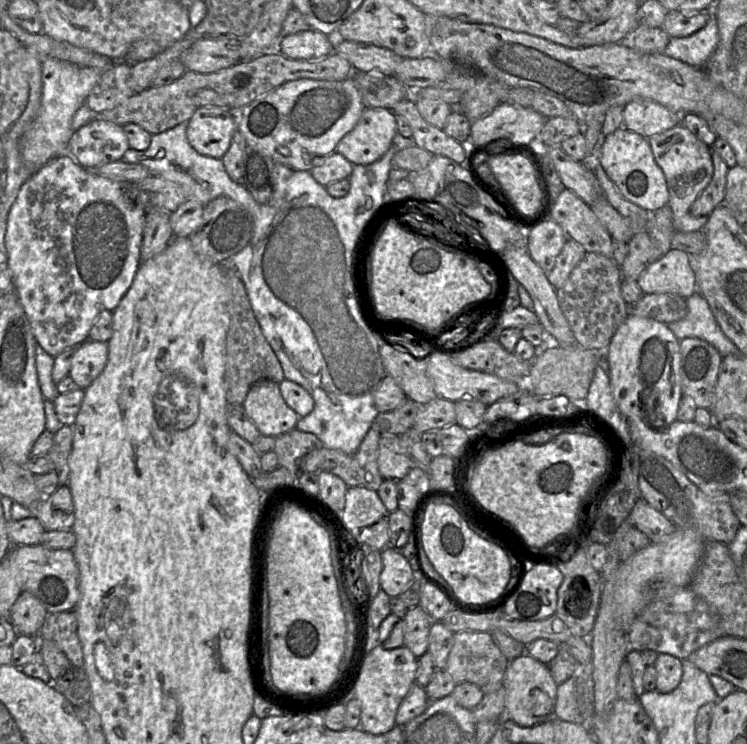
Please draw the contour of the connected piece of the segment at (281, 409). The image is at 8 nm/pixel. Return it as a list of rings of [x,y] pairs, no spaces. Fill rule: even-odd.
[[[261,380],[249,390],[243,406],[261,435],[277,437],[294,428],[299,415],[285,402],[279,383]]]

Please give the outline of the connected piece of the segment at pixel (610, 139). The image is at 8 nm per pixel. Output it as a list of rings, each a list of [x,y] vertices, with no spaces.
[[[625,127],[606,135],[601,146],[599,162],[621,195],[648,211],[668,205],[669,192],[662,169],[655,162],[648,139]]]

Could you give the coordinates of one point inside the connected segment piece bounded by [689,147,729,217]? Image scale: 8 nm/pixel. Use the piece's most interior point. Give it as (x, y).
(713, 195)

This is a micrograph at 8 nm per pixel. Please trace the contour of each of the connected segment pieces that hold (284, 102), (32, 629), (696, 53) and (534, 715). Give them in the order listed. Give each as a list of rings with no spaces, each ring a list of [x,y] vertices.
[[[354,73],[341,81],[298,79],[282,84],[243,107],[237,113],[237,129],[247,145],[271,157],[274,163],[284,164],[293,170],[311,171],[336,151],[339,141],[356,126],[364,109]]]
[[[22,591],[9,612],[9,619],[20,635],[35,638],[42,627],[48,611],[32,593]]]
[[[710,11],[709,21],[704,28],[688,37],[670,37],[663,54],[693,67],[704,68],[718,42],[716,16]]]
[[[527,653],[510,660],[503,687],[506,691],[505,718],[522,727],[532,727],[554,717],[558,684],[545,665]]]

